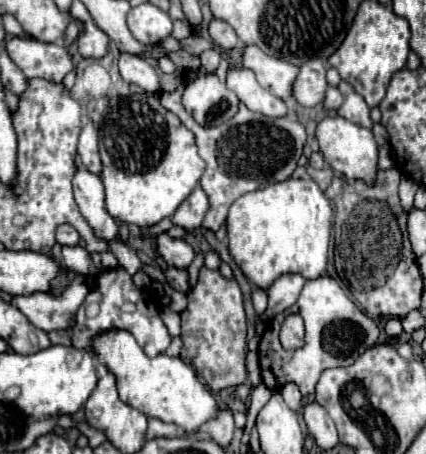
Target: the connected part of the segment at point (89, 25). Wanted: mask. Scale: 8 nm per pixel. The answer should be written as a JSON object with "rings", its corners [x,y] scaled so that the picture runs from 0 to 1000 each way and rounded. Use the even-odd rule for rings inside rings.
{"rings":[[[204,44],[195,70],[185,75],[181,101],[185,101],[185,119],[195,128],[242,128],[251,119],[256,84],[251,84],[251,75],[242,75],[242,66],[232,66],[223,57],[218,44]]]}

